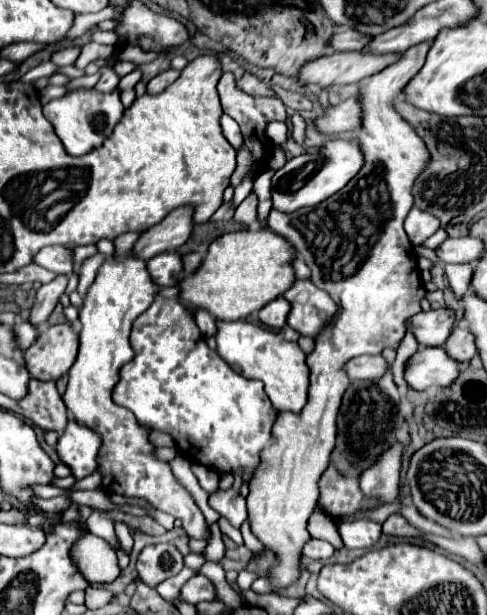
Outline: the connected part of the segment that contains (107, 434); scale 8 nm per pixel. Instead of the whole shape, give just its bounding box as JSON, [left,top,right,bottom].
[64,233,210,539]

